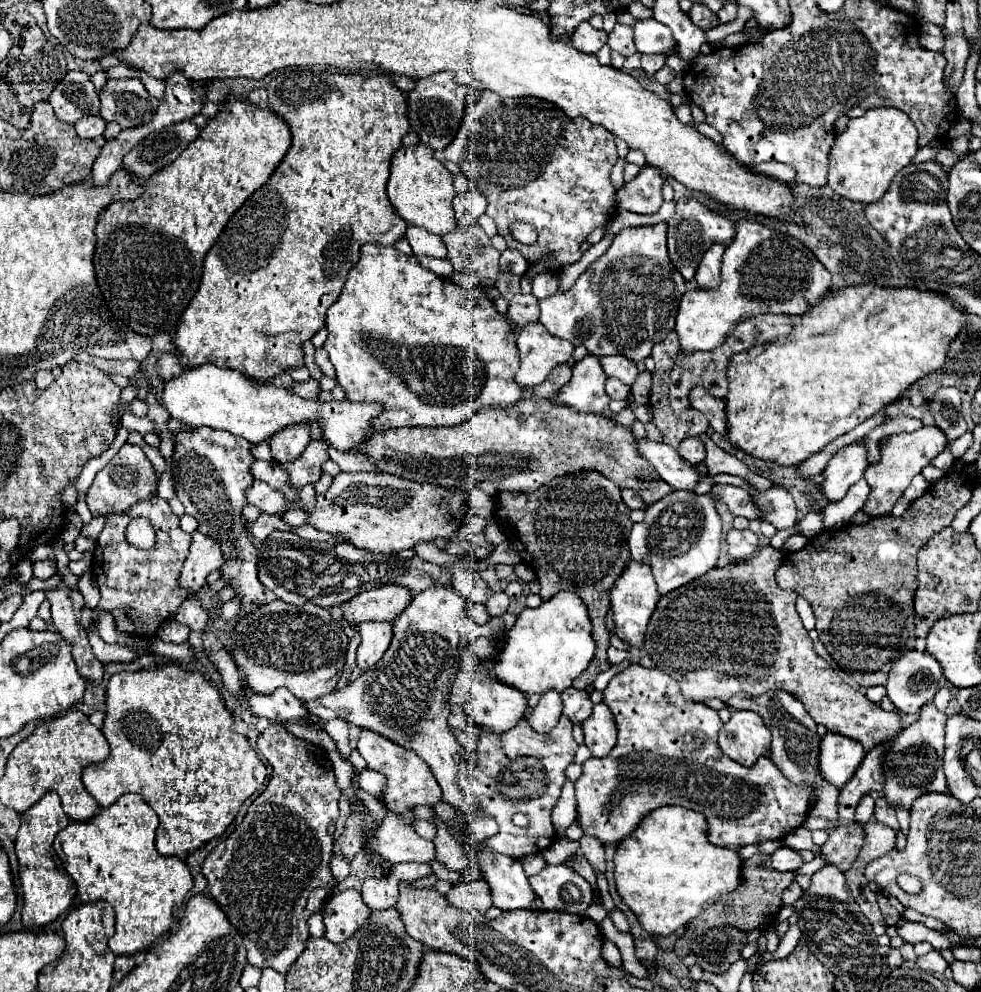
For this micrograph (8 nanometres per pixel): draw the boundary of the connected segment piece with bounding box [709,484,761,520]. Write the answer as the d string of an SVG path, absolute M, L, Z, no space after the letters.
M713 484L713 488L709 490L713 500L721 500L729 506L729 510L735 516L745 516L745 518L759 518L759 510L751 504L747 490L737 488L737 486L729 486L729 484Z

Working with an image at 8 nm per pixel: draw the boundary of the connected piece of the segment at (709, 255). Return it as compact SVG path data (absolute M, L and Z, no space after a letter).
M715 244L705 252L705 256L697 268L697 274L695 274L695 282L699 286L703 286L703 288L717 288L719 286L719 282L721 282L719 268L721 268L723 252L725 252L725 244Z

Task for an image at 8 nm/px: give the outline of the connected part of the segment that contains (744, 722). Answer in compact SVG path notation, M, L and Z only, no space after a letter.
M743 710L731 712L729 722L725 722L721 732L719 732L719 748L729 758L733 758L735 762L739 762L743 766L753 766L759 756L767 756L769 754L769 744L771 744L771 732L763 724L759 714L755 714L755 712L743 712Z

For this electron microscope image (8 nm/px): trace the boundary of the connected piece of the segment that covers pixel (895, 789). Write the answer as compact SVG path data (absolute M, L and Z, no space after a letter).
M933 704L923 706L919 720L903 728L883 756L883 796L891 806L899 810L909 810L911 804L927 792L947 792L947 780L943 774L943 748L945 748L945 720L947 716L939 712Z

